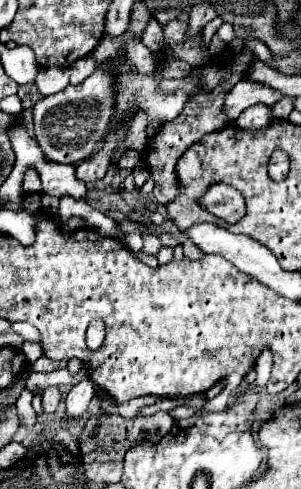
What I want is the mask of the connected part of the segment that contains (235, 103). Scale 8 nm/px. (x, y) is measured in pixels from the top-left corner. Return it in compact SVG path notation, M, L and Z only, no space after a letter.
M241 80L239 84L235 84L235 88L227 94L225 98L225 112L231 120L235 120L245 108L255 106L255 104L265 104L265 106L273 106L283 98L283 94L267 84L259 84L259 82L251 82L251 80Z

